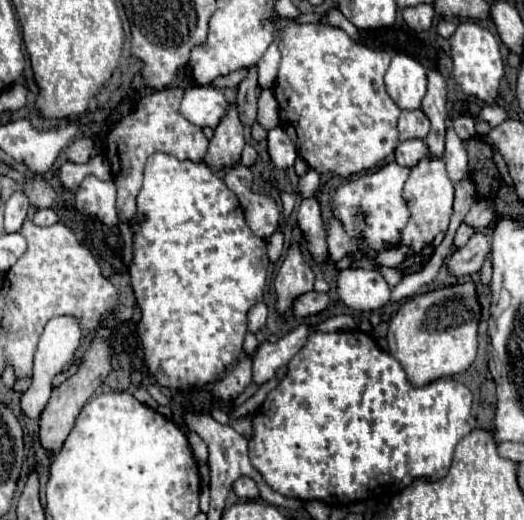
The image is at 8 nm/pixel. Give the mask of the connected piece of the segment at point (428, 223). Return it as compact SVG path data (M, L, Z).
M424 156L408 176L408 182L404 184L404 202L408 202L412 218L408 220L408 226L404 226L404 234L400 234L400 246L408 248L408 256L416 256L422 252L428 242L434 242L434 238L442 232L446 232L450 216L452 216L452 198L454 198L454 186L446 174L444 160Z

